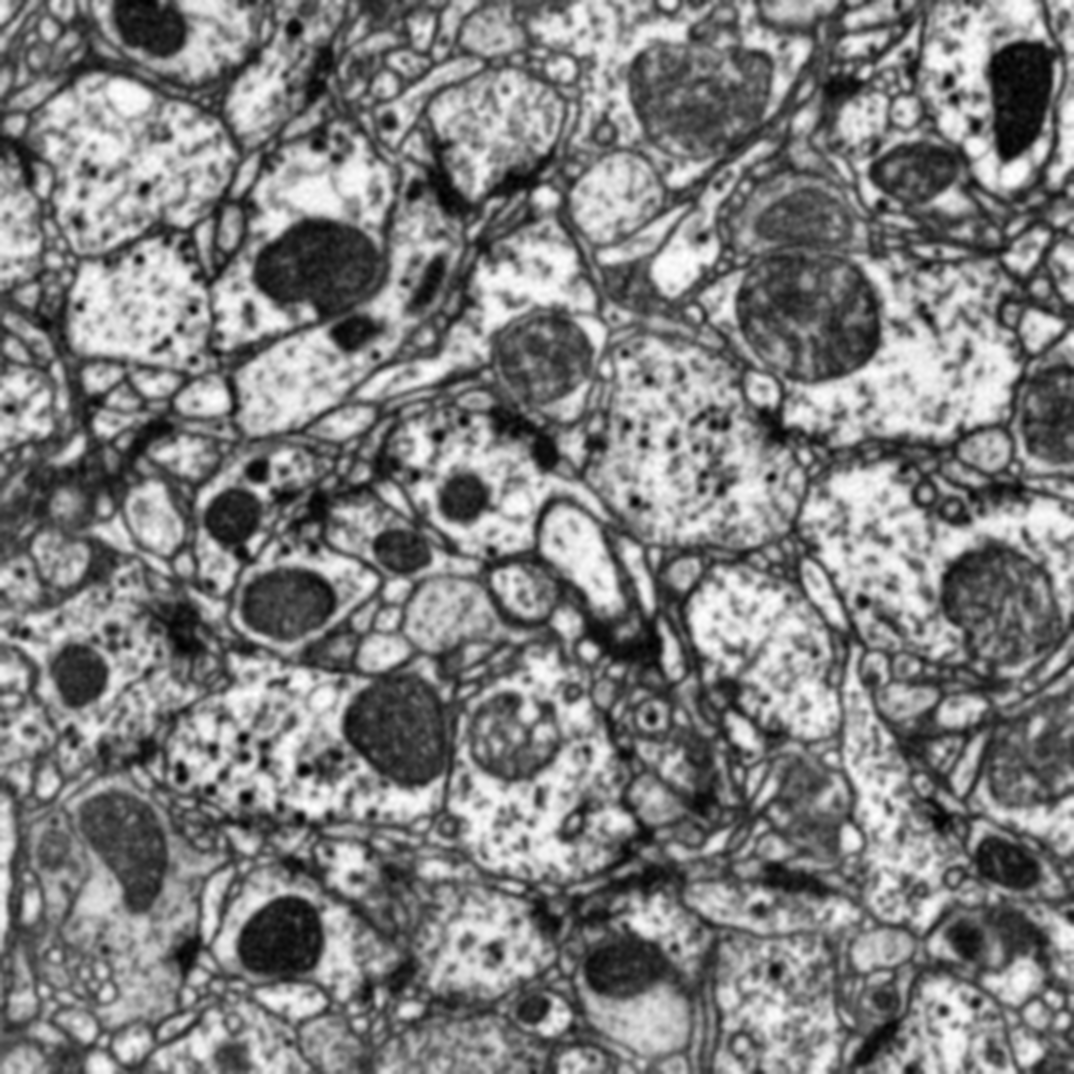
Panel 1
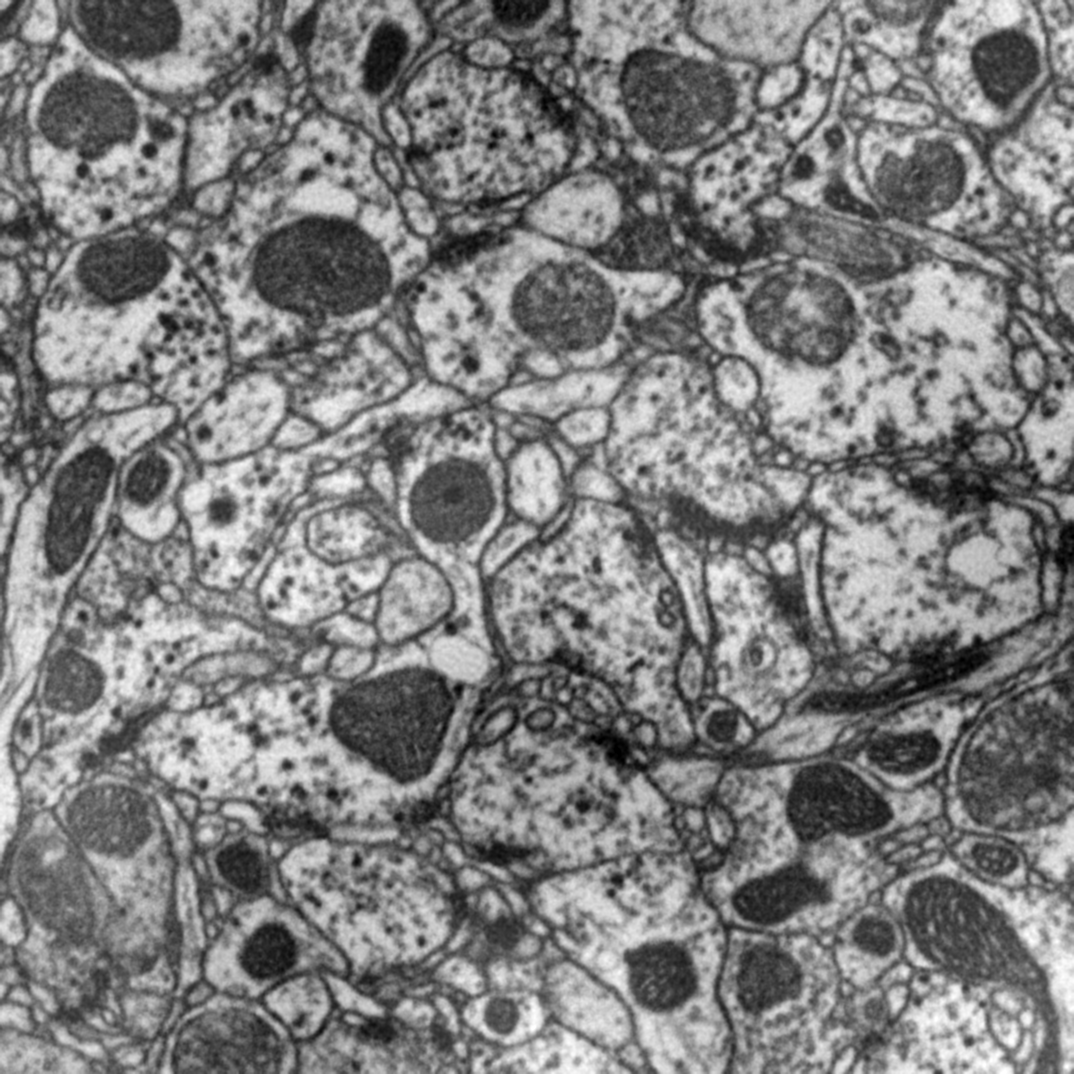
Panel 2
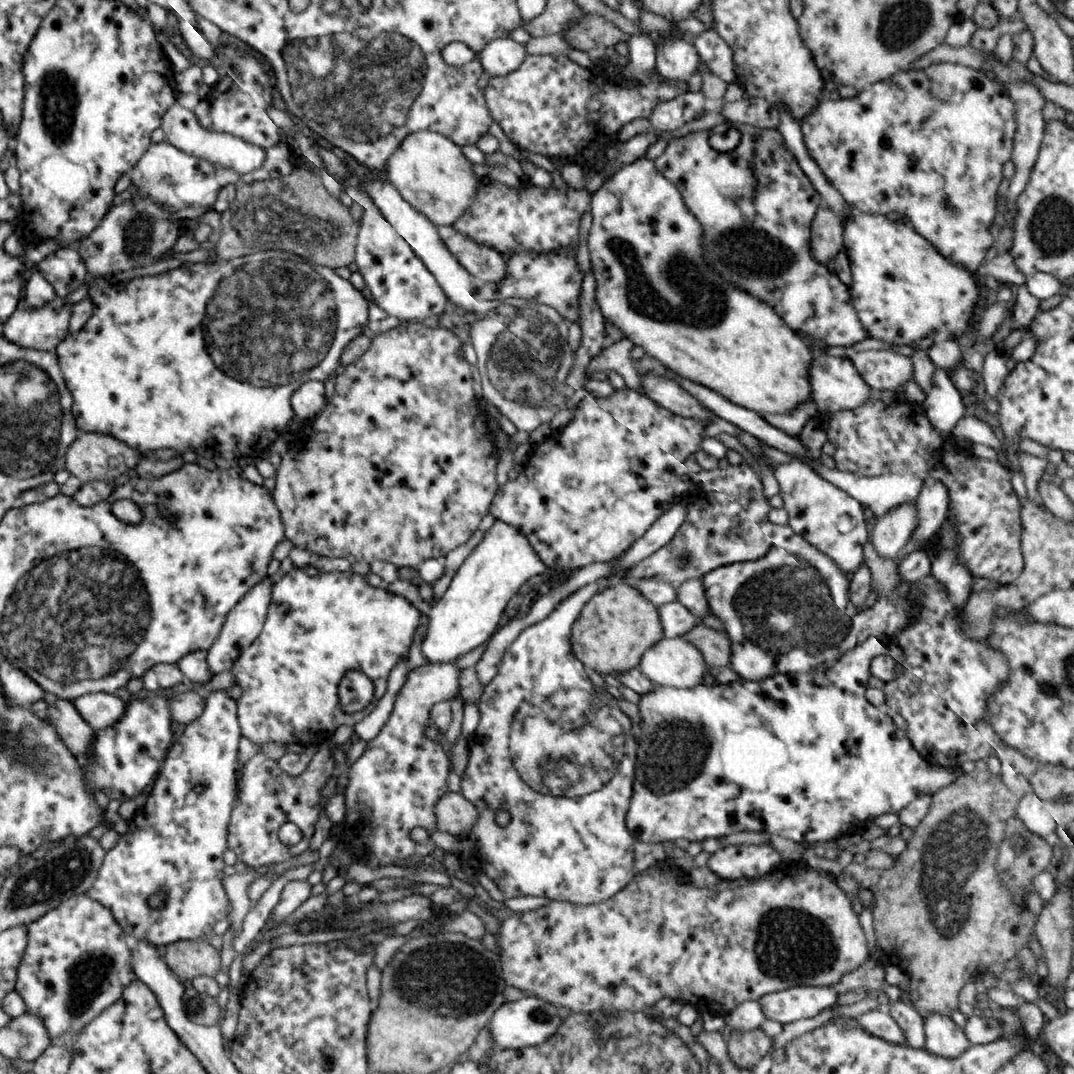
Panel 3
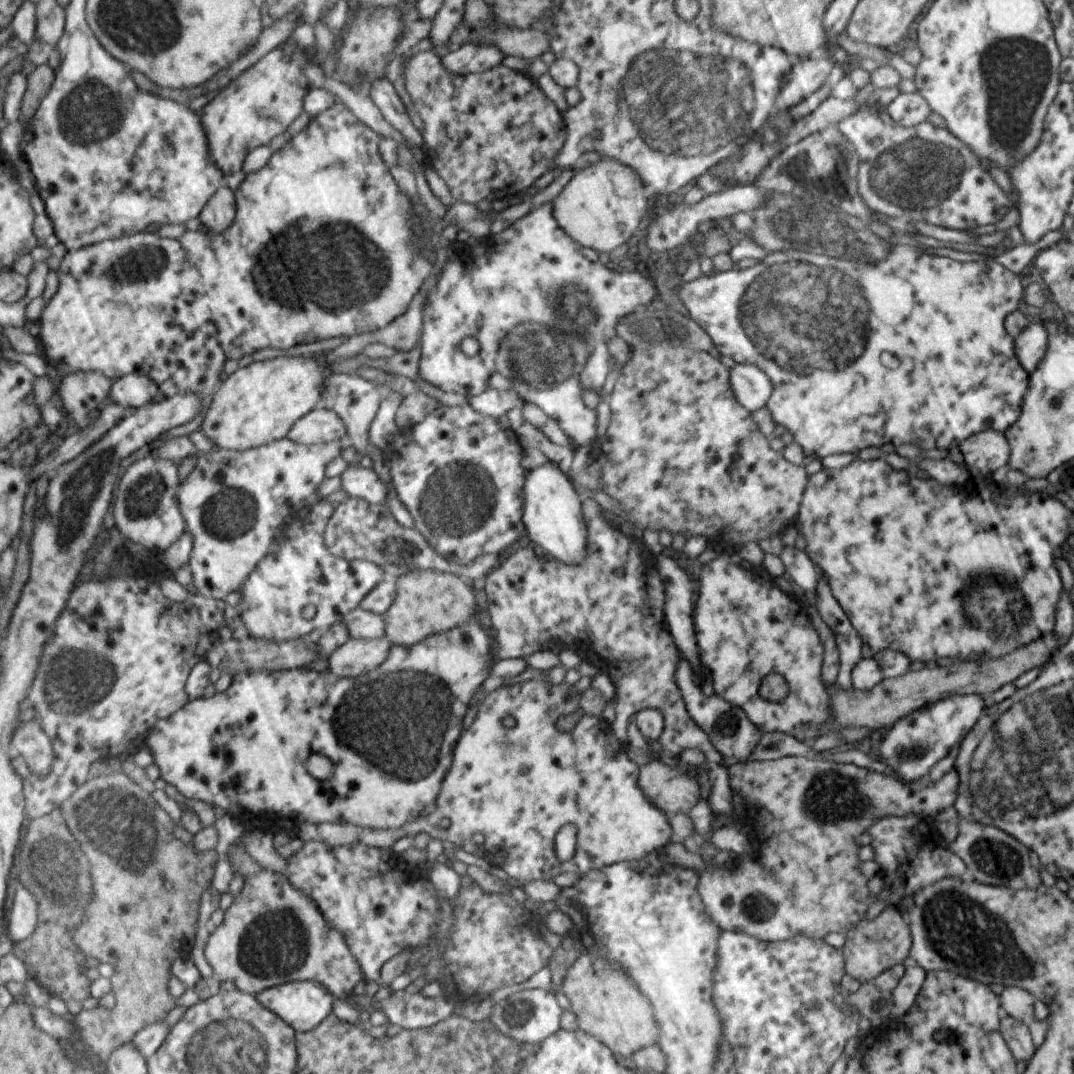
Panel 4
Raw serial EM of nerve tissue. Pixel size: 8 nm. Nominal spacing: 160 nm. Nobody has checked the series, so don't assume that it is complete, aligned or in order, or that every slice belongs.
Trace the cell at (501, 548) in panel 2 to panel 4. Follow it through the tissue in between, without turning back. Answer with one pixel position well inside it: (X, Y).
(359, 531)

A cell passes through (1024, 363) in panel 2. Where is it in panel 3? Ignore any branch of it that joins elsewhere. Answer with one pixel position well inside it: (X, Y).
(41, 330)

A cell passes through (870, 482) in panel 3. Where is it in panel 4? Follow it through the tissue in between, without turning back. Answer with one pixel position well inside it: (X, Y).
(531, 272)

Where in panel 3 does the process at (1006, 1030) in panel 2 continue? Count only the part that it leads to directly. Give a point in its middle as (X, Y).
(53, 1066)

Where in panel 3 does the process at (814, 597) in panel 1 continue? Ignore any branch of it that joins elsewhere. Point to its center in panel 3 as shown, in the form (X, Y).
(244, 625)

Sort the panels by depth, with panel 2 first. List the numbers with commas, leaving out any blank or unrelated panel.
2, 4, 1, 3

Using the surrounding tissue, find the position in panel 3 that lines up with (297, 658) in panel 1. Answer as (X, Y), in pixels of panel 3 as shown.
(786, 667)

